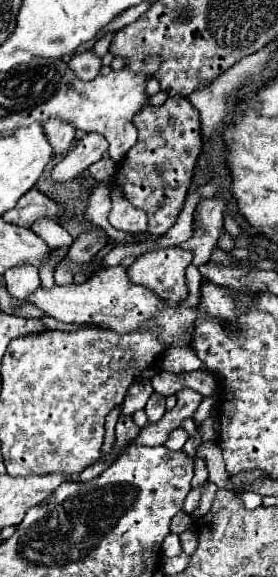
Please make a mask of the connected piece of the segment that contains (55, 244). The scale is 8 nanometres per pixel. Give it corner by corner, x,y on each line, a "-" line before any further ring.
41,219
41,221
35,221
31,225
31,229
51,247
51,249
59,249
59,247
69,247
75,239
55,221
47,221
47,219

